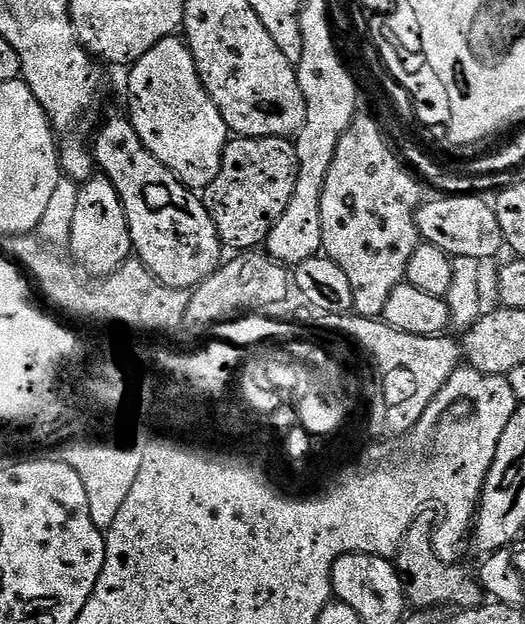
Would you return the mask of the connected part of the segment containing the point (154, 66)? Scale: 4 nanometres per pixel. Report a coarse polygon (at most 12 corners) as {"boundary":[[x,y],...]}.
{"boundary":[[187,41],[127,73],[138,139],[188,189],[218,179],[230,130]]}

